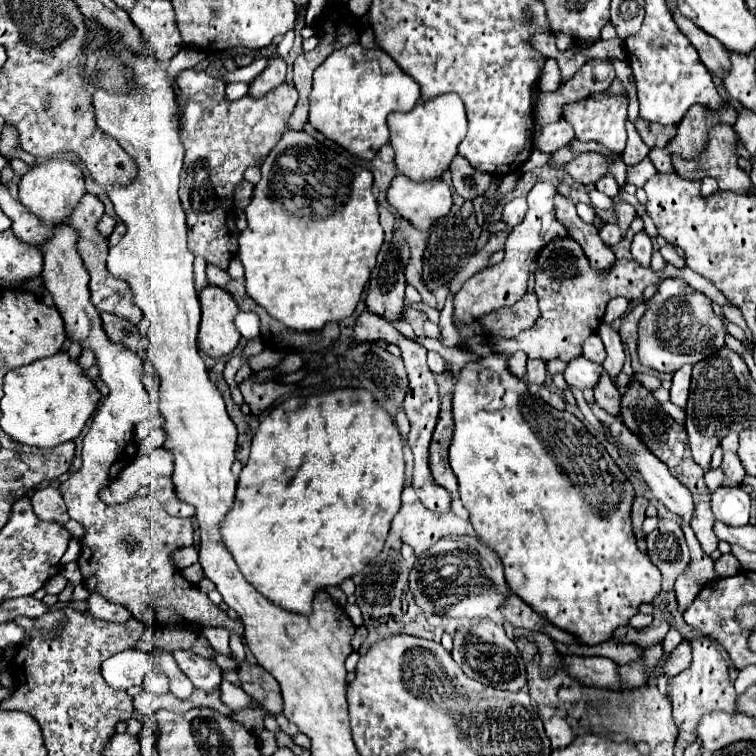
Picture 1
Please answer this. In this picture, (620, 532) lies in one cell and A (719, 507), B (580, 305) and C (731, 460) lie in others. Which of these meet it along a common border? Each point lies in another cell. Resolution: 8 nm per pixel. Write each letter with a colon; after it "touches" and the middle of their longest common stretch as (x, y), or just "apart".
A: apart
B: touches (501, 353)
C: apart

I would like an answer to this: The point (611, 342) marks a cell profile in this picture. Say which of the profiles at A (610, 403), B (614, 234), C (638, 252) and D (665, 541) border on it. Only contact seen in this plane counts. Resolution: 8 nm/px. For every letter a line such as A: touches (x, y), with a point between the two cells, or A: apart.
A: touches (609, 376)
B: apart
C: apart
D: apart

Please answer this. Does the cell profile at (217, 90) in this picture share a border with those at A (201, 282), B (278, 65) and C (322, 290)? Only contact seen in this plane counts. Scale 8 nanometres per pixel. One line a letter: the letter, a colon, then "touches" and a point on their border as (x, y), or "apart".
A: touches (202, 257)
B: touches (266, 92)
C: touches (273, 147)

